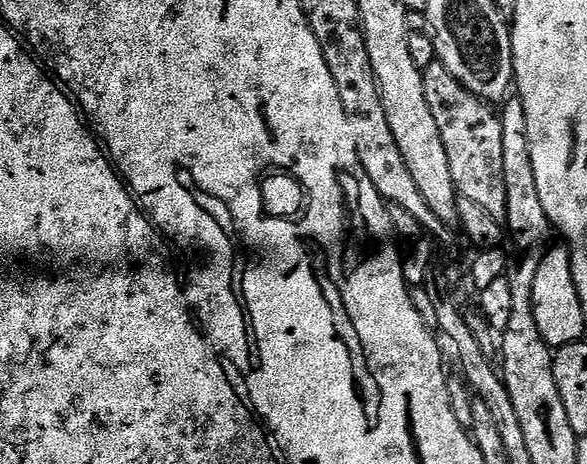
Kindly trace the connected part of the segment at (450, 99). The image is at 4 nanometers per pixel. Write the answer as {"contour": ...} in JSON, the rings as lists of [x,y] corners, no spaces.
{"contour":[[[432,63],[423,71],[424,98],[428,101],[428,110],[432,110],[432,119],[436,121],[436,130],[440,130],[440,138],[444,142],[444,154],[448,154],[448,167],[452,170],[452,182],[461,199],[468,202],[476,202],[483,210],[488,210],[492,218],[499,222],[506,219],[506,197],[504,186],[504,141],[501,137],[501,122],[497,111],[487,101],[474,96],[448,70],[440,63]]]}

